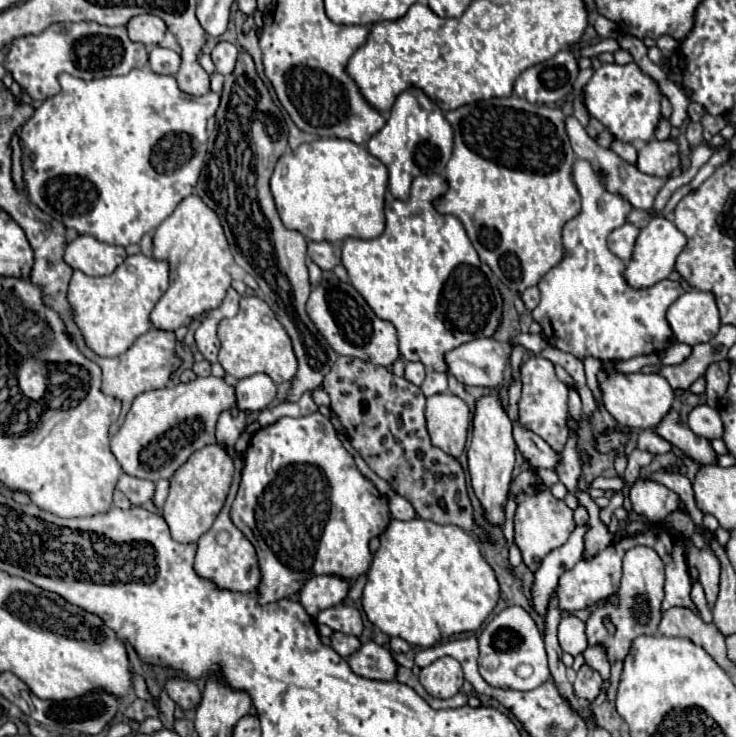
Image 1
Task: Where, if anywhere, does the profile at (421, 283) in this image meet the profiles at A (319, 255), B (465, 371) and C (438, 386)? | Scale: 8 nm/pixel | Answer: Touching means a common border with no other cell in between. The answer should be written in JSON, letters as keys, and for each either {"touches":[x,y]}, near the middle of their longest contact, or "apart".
{"A":{"touches":[341,253]},"B":{"touches":[458,346]},"C":{"touches":[437,370]}}

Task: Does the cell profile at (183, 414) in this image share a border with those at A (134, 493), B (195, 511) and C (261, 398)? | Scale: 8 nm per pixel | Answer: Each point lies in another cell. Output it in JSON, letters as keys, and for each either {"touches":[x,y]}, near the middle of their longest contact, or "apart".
{"A":{"touches":[138,477]},"B":{"touches":[190,457]},"C":{"touches":[235,394]}}

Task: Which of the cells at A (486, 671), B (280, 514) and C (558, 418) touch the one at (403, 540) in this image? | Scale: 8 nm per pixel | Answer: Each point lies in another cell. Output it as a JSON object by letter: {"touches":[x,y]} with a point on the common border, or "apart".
{"A":{"touches":[484,623]},"B":{"touches":[385,528]},"C":"apart"}

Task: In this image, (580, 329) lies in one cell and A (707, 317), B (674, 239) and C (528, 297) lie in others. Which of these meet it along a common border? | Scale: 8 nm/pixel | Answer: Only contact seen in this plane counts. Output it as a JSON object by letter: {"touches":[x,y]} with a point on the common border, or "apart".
{"A":{"touches":[666,317]},"B":{"touches":[639,287]},"C":{"touches":[539,298]}}

